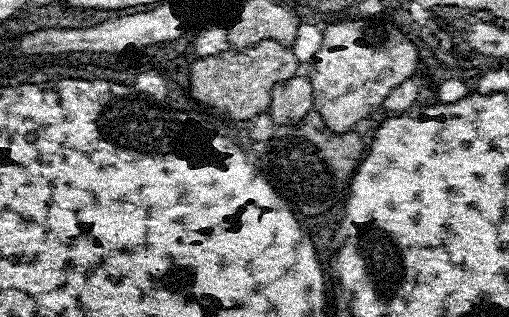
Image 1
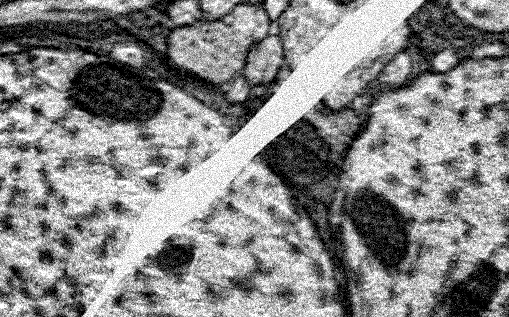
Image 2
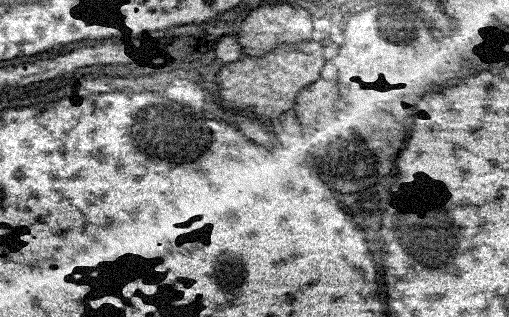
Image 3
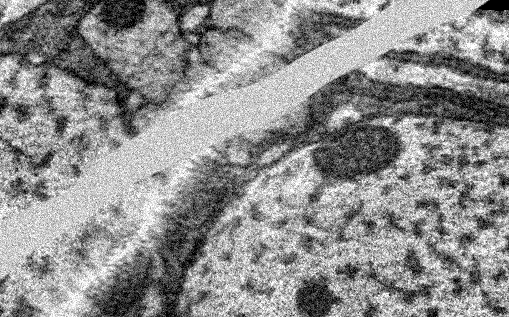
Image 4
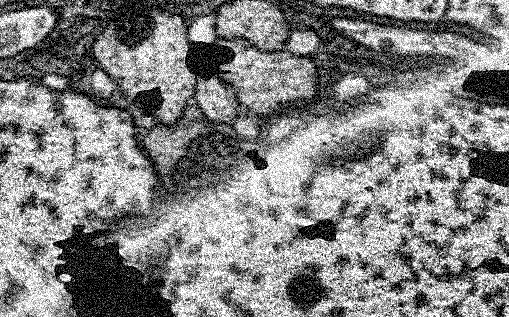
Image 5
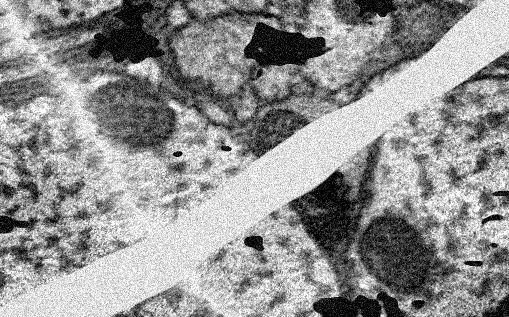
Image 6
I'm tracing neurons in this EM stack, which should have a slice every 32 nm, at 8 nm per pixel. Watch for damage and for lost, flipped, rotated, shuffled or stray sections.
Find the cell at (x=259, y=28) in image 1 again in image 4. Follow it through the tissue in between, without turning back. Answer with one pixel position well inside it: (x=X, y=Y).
(x=255, y=13)

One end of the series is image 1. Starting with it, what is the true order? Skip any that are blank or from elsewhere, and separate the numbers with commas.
1, 2, 5, 4, 3, 6

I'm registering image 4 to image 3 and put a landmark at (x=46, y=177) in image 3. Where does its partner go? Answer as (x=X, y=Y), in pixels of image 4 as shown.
(x=477, y=183)

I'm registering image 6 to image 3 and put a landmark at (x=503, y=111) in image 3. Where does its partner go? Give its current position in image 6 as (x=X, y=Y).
(x=464, y=124)

